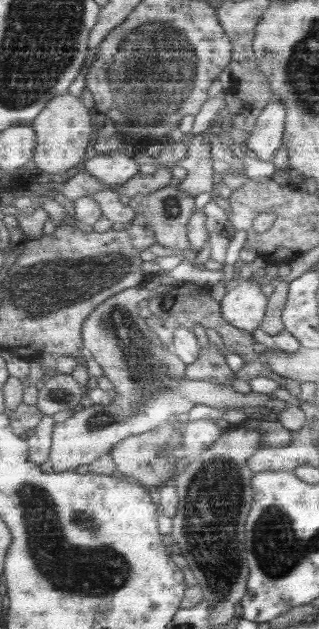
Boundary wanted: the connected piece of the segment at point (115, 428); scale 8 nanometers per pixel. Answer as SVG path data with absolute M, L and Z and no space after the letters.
M134 287L130 290L122 291L120 294L113 295L112 298L102 302L96 310L87 317L87 320L81 324L83 346L92 353L96 363L104 371L104 376L114 385L114 391L110 391L112 403L108 405L85 404L81 411L74 412L72 417L63 422L55 422L51 438L51 450L49 460L52 462L55 472L75 470L80 465L88 465L96 461L104 454L110 453L114 446L124 442L126 438L133 435L142 434L146 431L152 431L154 428L167 422L174 414L188 414L188 411L194 405L208 405L208 407L256 407L264 406L268 401L266 394L259 394L251 391L243 394L236 391L228 384L212 383L208 380L189 379L186 373L188 365L182 359L178 359L176 352L172 347L161 343L152 328L144 325L144 319L138 317L138 303L142 299L152 297L152 291L146 288Z

